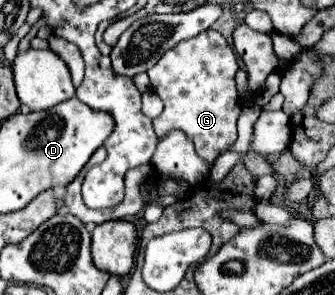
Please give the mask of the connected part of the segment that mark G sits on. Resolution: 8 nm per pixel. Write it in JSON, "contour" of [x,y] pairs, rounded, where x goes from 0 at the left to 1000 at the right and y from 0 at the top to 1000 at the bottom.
{"contour":[[[615,98],[490,180],[490,193],[442,234],[454,308],[490,349],[490,376],[460,403],[472,471],[490,471],[507,444],[531,437],[579,485],[585,519],[627,553],[645,546],[657,512],[681,512],[704,478],[704,410],[722,369],[722,336],[699,275],[704,241],[710,214],[699,173],[681,159],[675,132],[633,98]]]}

